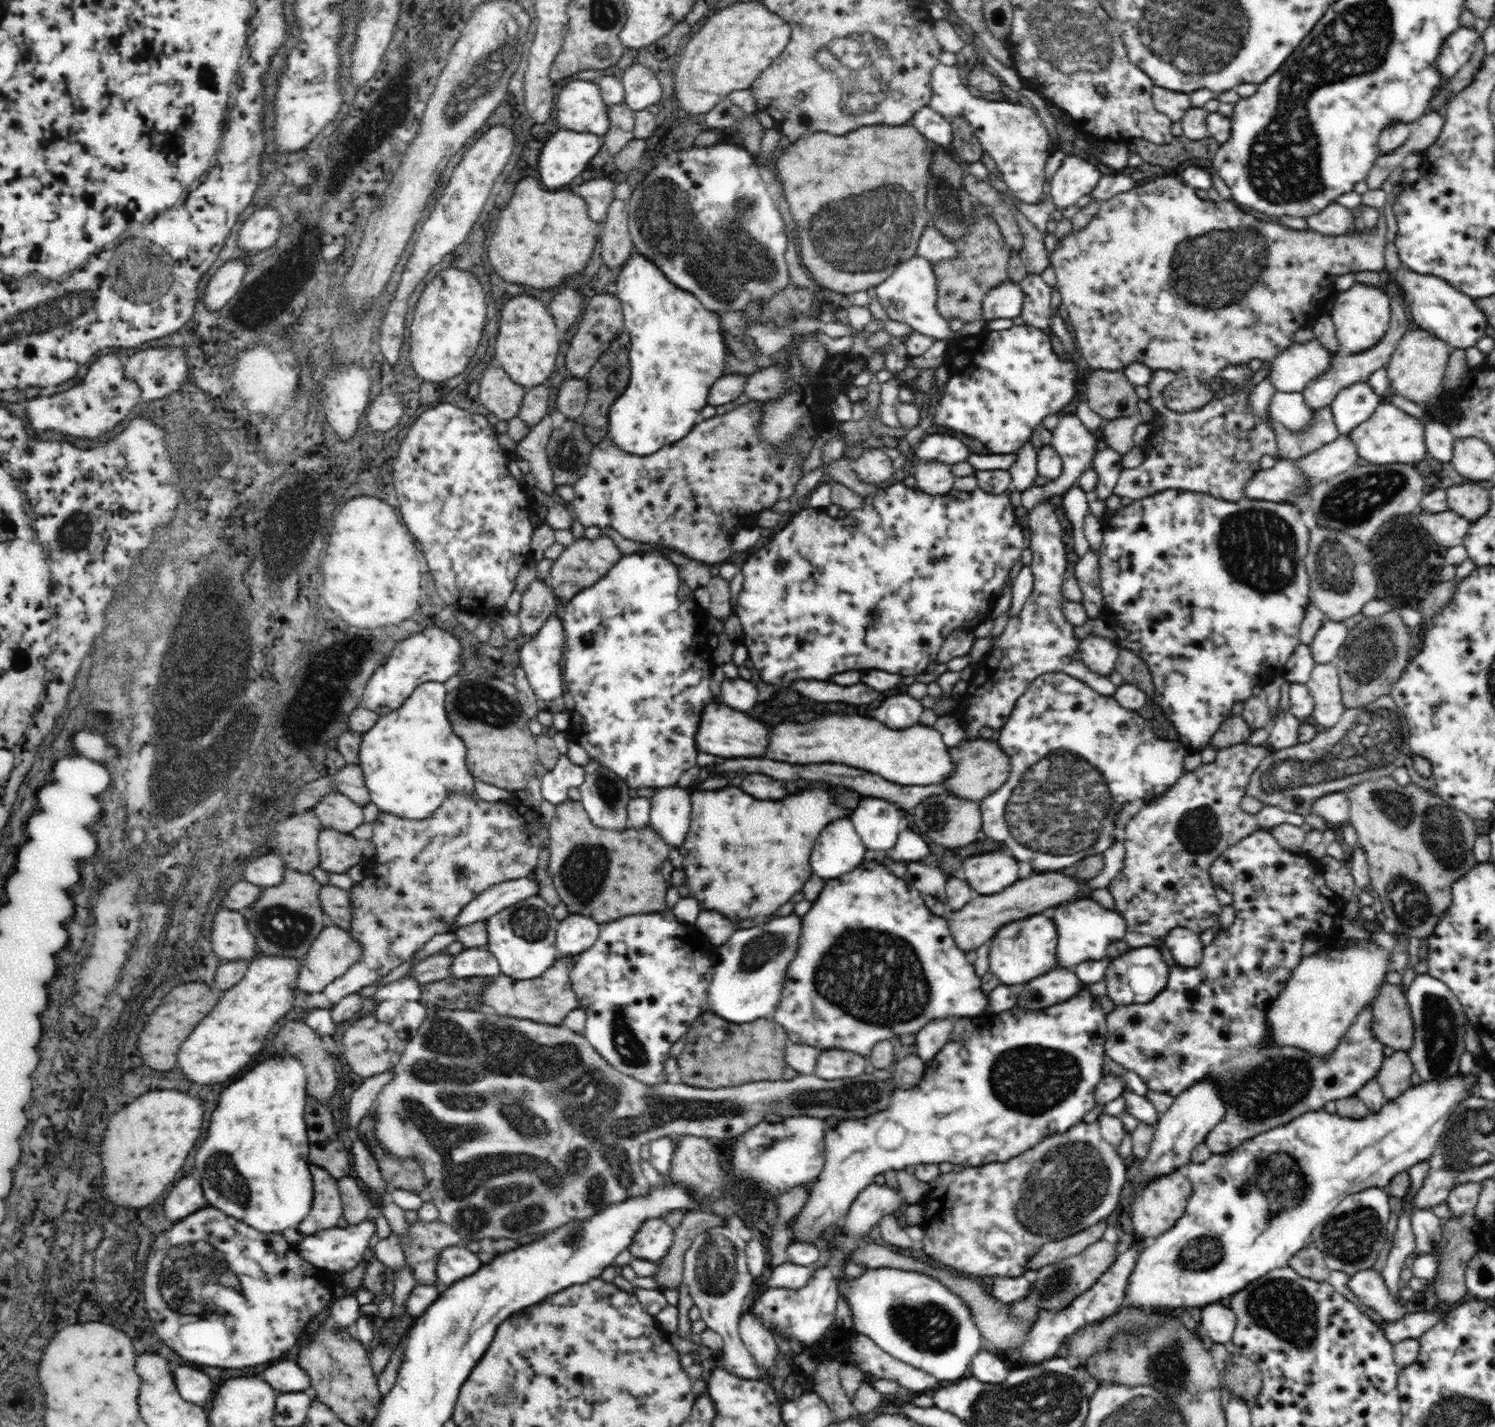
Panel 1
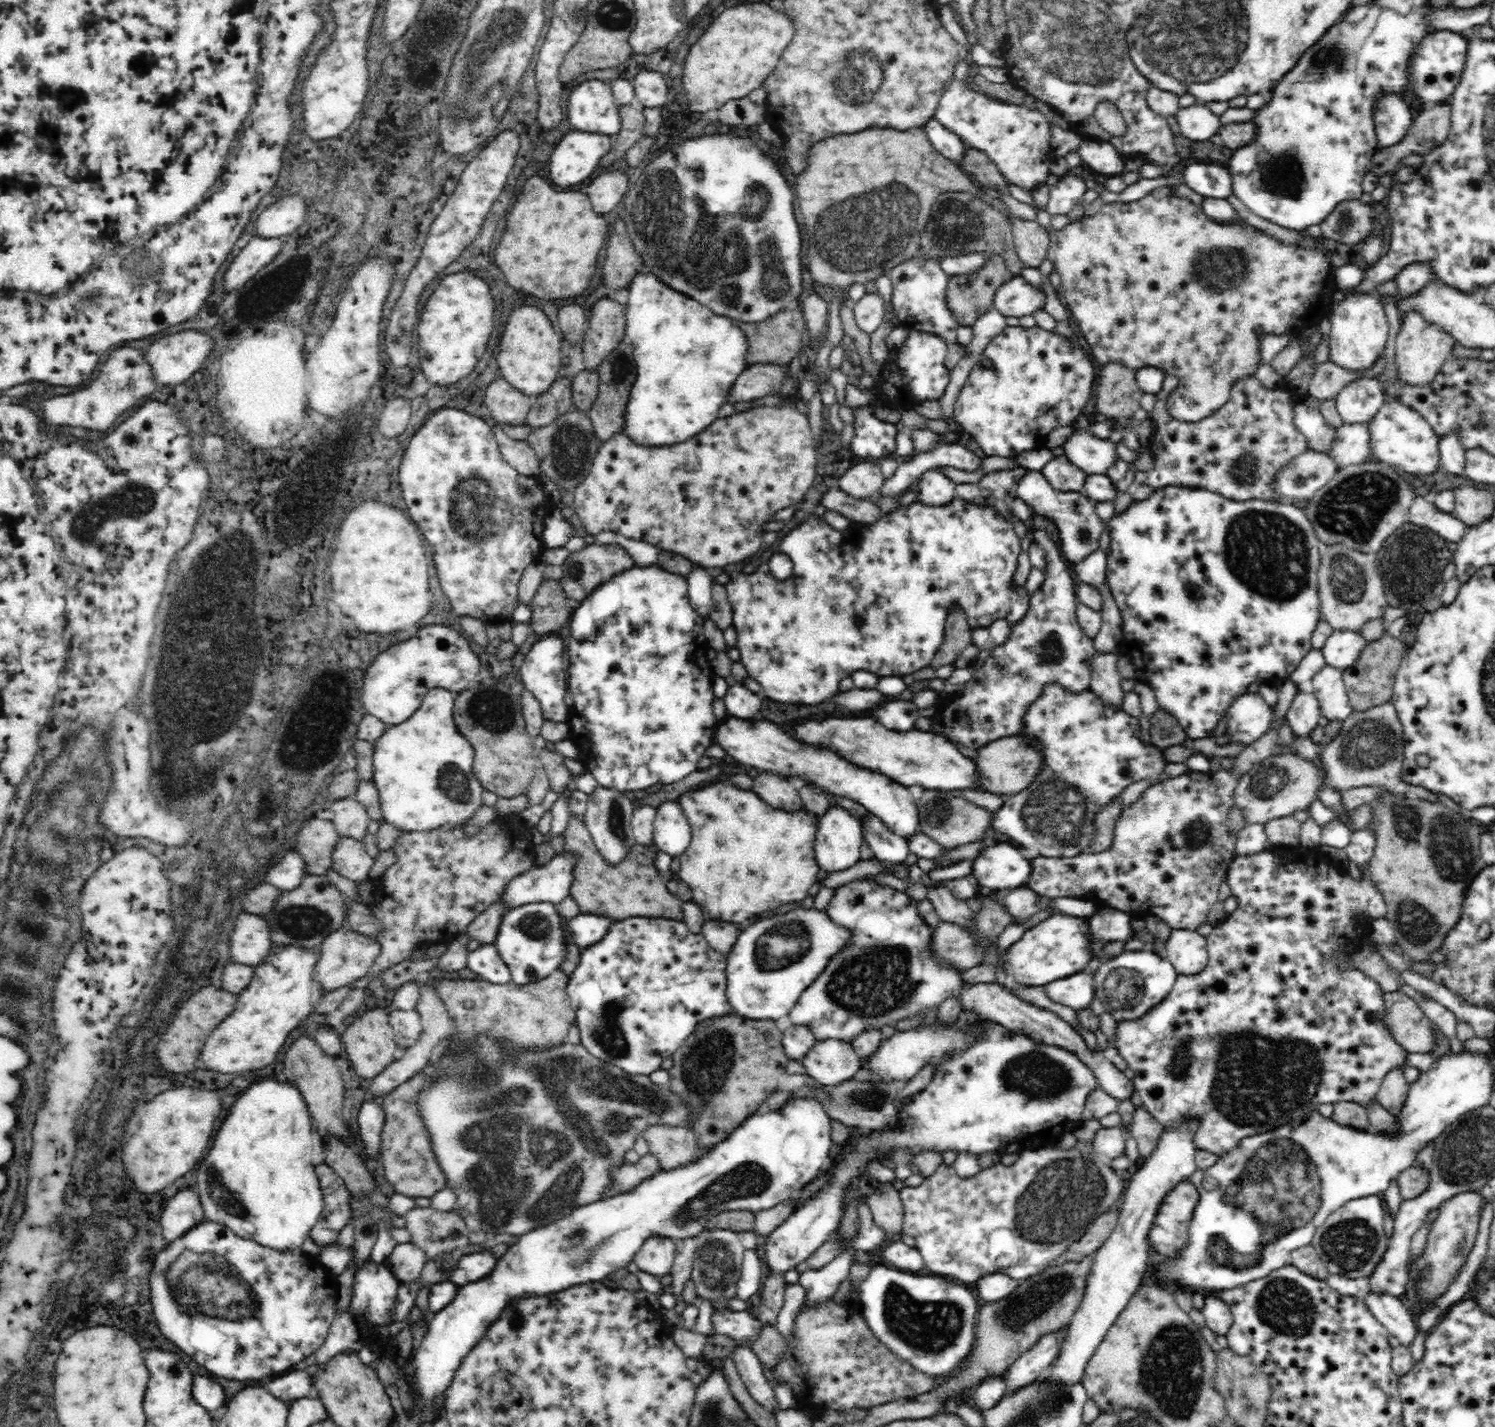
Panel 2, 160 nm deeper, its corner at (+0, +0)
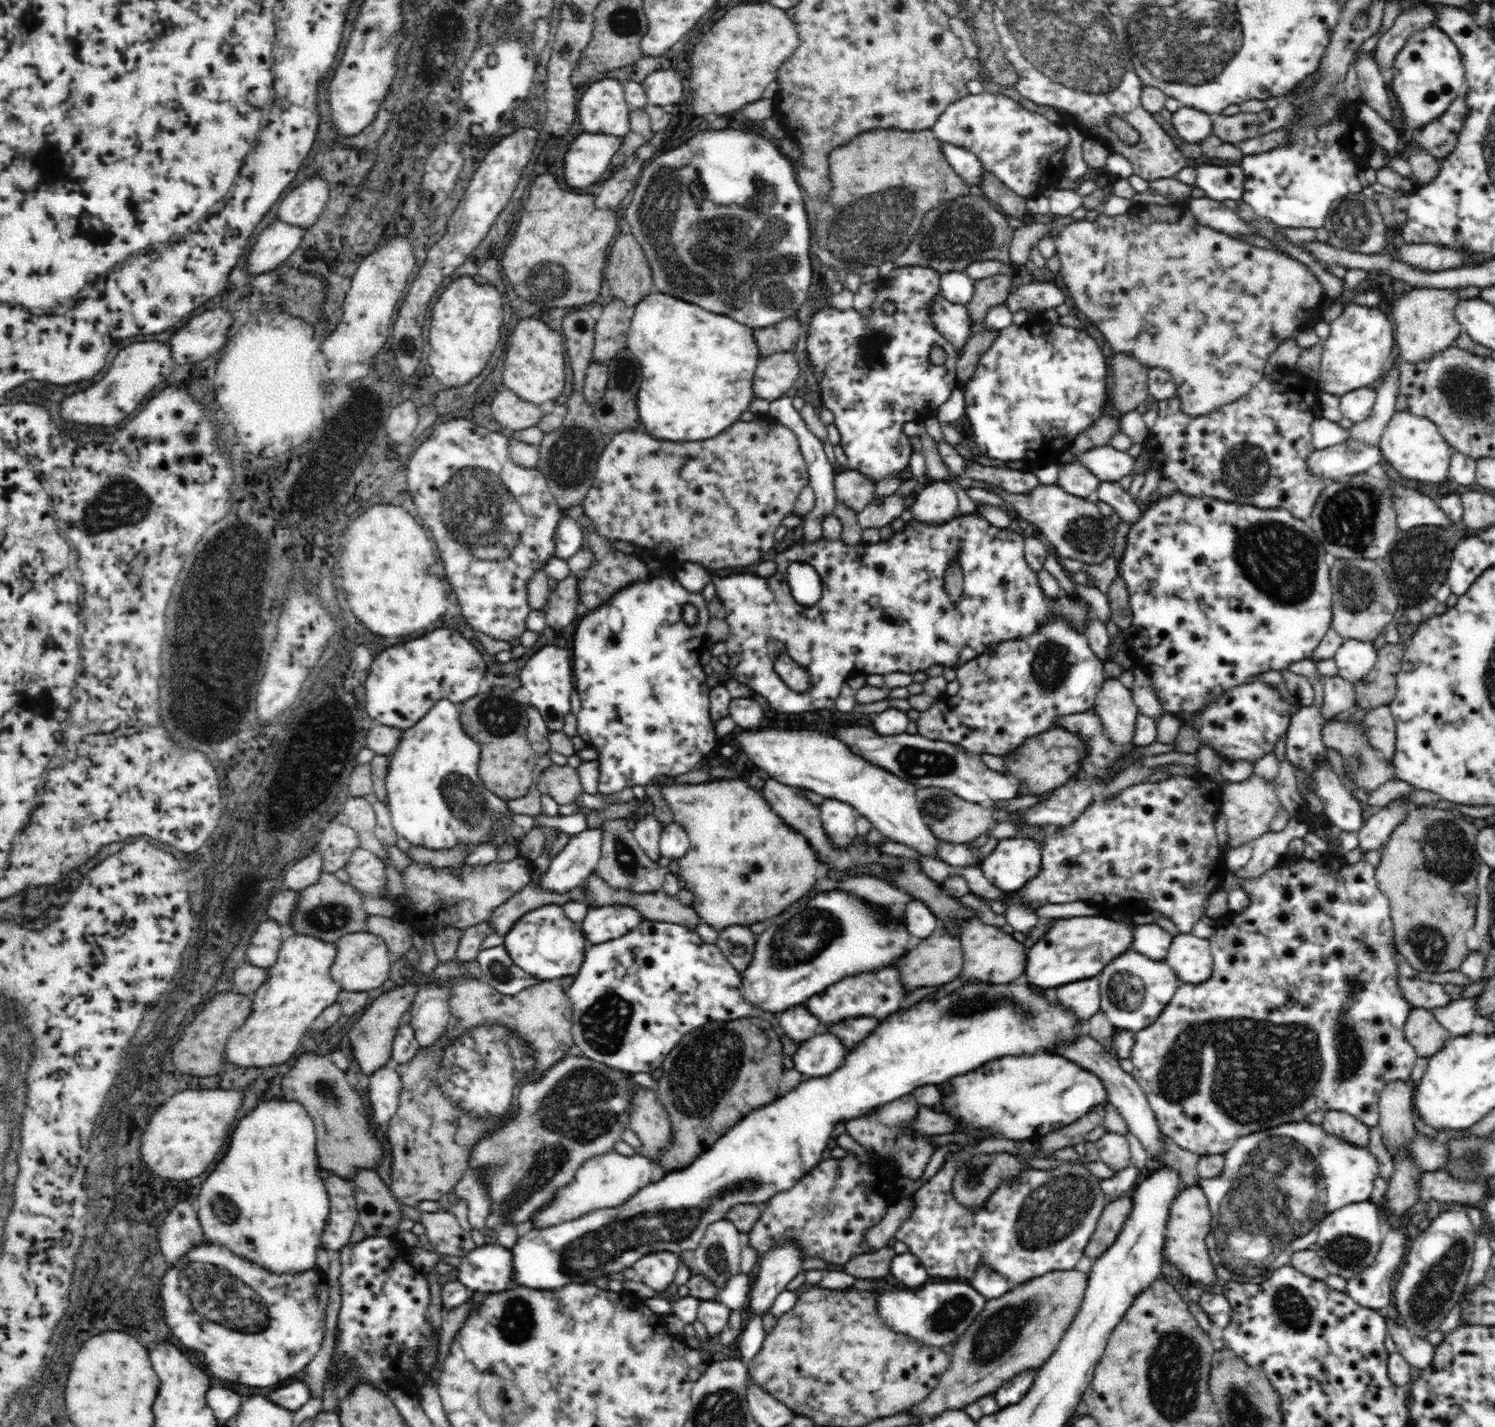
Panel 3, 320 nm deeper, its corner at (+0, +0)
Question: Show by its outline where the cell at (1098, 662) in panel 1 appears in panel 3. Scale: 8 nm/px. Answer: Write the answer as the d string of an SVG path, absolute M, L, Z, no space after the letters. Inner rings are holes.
M1105 679L1095 698L1093 709L1113 744L1134 746L1136 720L1140 713L1132 698L1131 689L1122 685L1119 679Z

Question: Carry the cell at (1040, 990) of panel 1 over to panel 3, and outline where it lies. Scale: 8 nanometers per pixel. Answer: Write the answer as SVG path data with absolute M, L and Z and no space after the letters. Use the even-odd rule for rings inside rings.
M1098 977L1082 981L1074 981L1070 984L1055 988L1056 996L1068 1004L1080 1018L1090 1018L1101 1010L1101 991Z

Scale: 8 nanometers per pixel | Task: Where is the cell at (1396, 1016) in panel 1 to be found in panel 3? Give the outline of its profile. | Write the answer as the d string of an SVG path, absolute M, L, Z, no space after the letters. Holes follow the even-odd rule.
M1413 1007L1408 1015L1408 1020L1404 1025L1406 1040L1415 1048L1418 1057L1430 1058L1439 1050L1444 1048L1446 1040L1452 1037L1449 1030L1446 1030L1437 1020L1429 1009Z

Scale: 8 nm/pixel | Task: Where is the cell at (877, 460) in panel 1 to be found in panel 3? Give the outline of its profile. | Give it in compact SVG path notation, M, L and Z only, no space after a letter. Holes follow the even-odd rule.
M848 469L835 474L836 502L846 505L856 514L872 503L874 490L874 482L862 473Z

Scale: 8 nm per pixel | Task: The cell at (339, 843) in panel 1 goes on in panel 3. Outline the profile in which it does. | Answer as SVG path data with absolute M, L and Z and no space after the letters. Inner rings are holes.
M360 847L355 849L350 860L347 860L345 868L350 875L349 882L362 896L386 898L388 878L383 857Z

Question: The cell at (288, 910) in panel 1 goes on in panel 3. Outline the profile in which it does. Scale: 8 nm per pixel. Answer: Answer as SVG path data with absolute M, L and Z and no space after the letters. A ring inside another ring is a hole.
M324 873L319 881L300 891L299 903L291 914L295 934L336 942L342 936L366 930L368 913L362 908L362 894L350 882L341 882L334 873Z

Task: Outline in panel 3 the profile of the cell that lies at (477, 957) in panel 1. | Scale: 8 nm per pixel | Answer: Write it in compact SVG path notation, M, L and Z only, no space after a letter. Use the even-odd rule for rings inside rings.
M505 945L482 948L477 954L477 961L483 973L482 980L504 996L516 996L544 981L532 978L523 968L514 964Z

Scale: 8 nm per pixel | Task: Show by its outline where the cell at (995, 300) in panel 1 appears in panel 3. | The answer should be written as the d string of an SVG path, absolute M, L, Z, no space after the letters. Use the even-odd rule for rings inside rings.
M1039 277L1028 285L1018 285L1006 300L1006 305L1013 314L1017 310L1026 309L1041 315L1067 304L1066 293L1058 285Z

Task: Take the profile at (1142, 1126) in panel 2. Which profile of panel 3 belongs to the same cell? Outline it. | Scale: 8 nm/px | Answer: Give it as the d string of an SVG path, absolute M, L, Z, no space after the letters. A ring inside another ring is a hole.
M1164 1136L1163 1141L1167 1146L1167 1153L1160 1157L1159 1161L1164 1162L1171 1169L1178 1169L1185 1186L1195 1184L1200 1178L1198 1161L1201 1156L1180 1148L1170 1137Z

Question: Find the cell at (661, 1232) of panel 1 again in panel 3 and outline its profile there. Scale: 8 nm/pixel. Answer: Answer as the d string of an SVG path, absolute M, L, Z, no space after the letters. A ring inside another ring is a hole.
M675 1252L648 1253L633 1266L637 1279L657 1293L668 1291L678 1268L678 1255Z

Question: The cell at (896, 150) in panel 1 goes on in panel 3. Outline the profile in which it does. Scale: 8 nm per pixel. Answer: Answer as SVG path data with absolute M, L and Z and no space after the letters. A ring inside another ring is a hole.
M875 129L860 134L838 150L831 150L828 162L832 188L818 200L810 200L810 212L806 211L810 223L810 237L814 236L814 244L818 244L818 252L814 252L818 264L822 264L825 269L857 274L862 272L862 268L870 268L870 265L880 267L882 263L893 260L908 249L927 212L935 210L943 202L970 193L970 186L943 155L942 145L943 142L935 137L932 129L916 132Z

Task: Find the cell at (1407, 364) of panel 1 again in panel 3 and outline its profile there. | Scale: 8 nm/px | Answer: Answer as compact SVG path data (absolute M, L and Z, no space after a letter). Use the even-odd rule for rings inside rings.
M1422 288L1412 289L1394 302L1392 316L1396 322L1396 344L1400 348L1400 357L1412 366L1428 362L1434 354L1445 351L1455 344L1458 335L1462 334L1459 323L1452 314L1463 300L1460 289Z

